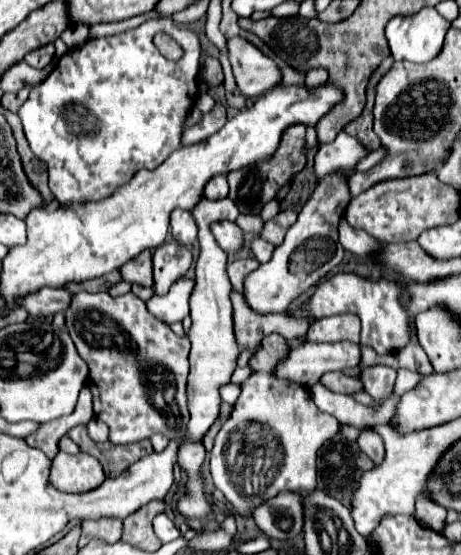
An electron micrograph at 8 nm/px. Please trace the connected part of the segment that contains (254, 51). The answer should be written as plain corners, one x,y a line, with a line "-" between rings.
243,37
227,39
227,55
237,87
245,97
259,97
281,81
275,61

